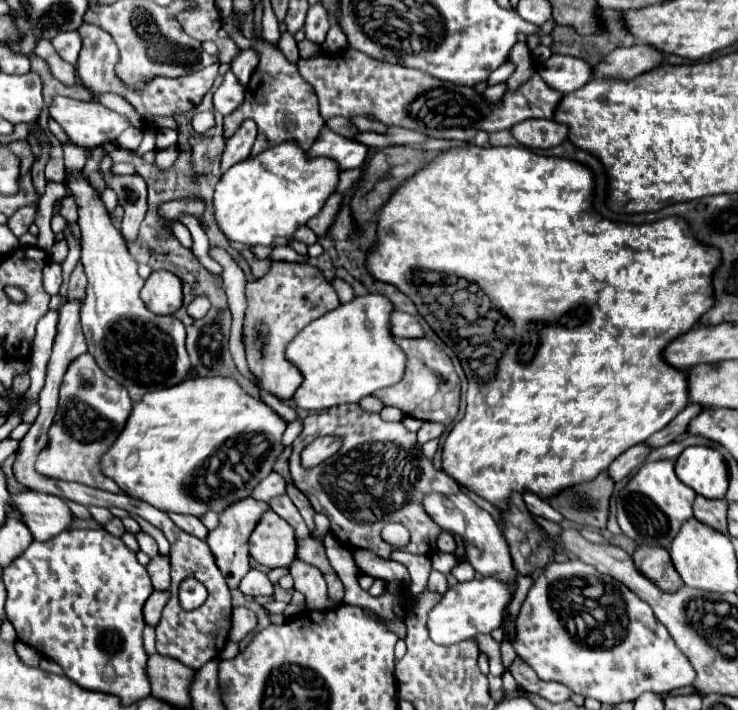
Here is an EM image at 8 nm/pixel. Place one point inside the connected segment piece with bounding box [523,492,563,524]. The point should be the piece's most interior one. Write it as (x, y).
(537, 507)

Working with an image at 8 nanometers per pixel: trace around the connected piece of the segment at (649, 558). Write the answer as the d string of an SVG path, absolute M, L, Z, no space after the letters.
M639 546L633 554L637 570L649 578L651 582L657 582L657 586L665 592L675 592L683 586L681 576L677 574L671 556L667 548L663 546Z

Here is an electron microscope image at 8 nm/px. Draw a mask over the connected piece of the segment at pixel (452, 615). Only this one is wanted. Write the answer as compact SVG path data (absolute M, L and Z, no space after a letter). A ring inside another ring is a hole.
M497 578L469 580L469 582L461 582L449 588L445 598L441 598L437 606L429 612L427 630L429 630L431 640L435 644L449 646L449 644L457 644L457 642L475 638L477 634L493 632L495 628L501 626L509 598L511 598L511 586L499 582Z

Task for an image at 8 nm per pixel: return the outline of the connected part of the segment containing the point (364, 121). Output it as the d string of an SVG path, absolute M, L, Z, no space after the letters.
M355 116L351 119L351 122L360 132L370 131L379 134L384 134L387 130L387 127L381 122L371 122L364 116Z

